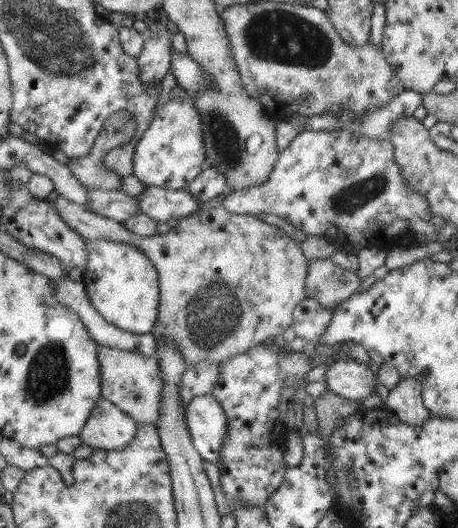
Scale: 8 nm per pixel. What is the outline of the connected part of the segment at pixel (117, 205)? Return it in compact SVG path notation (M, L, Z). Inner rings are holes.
M86 188L89 197L89 212L102 215L117 222L133 219L137 214L143 214L139 208L137 197L129 196L122 191L101 191L97 188Z

